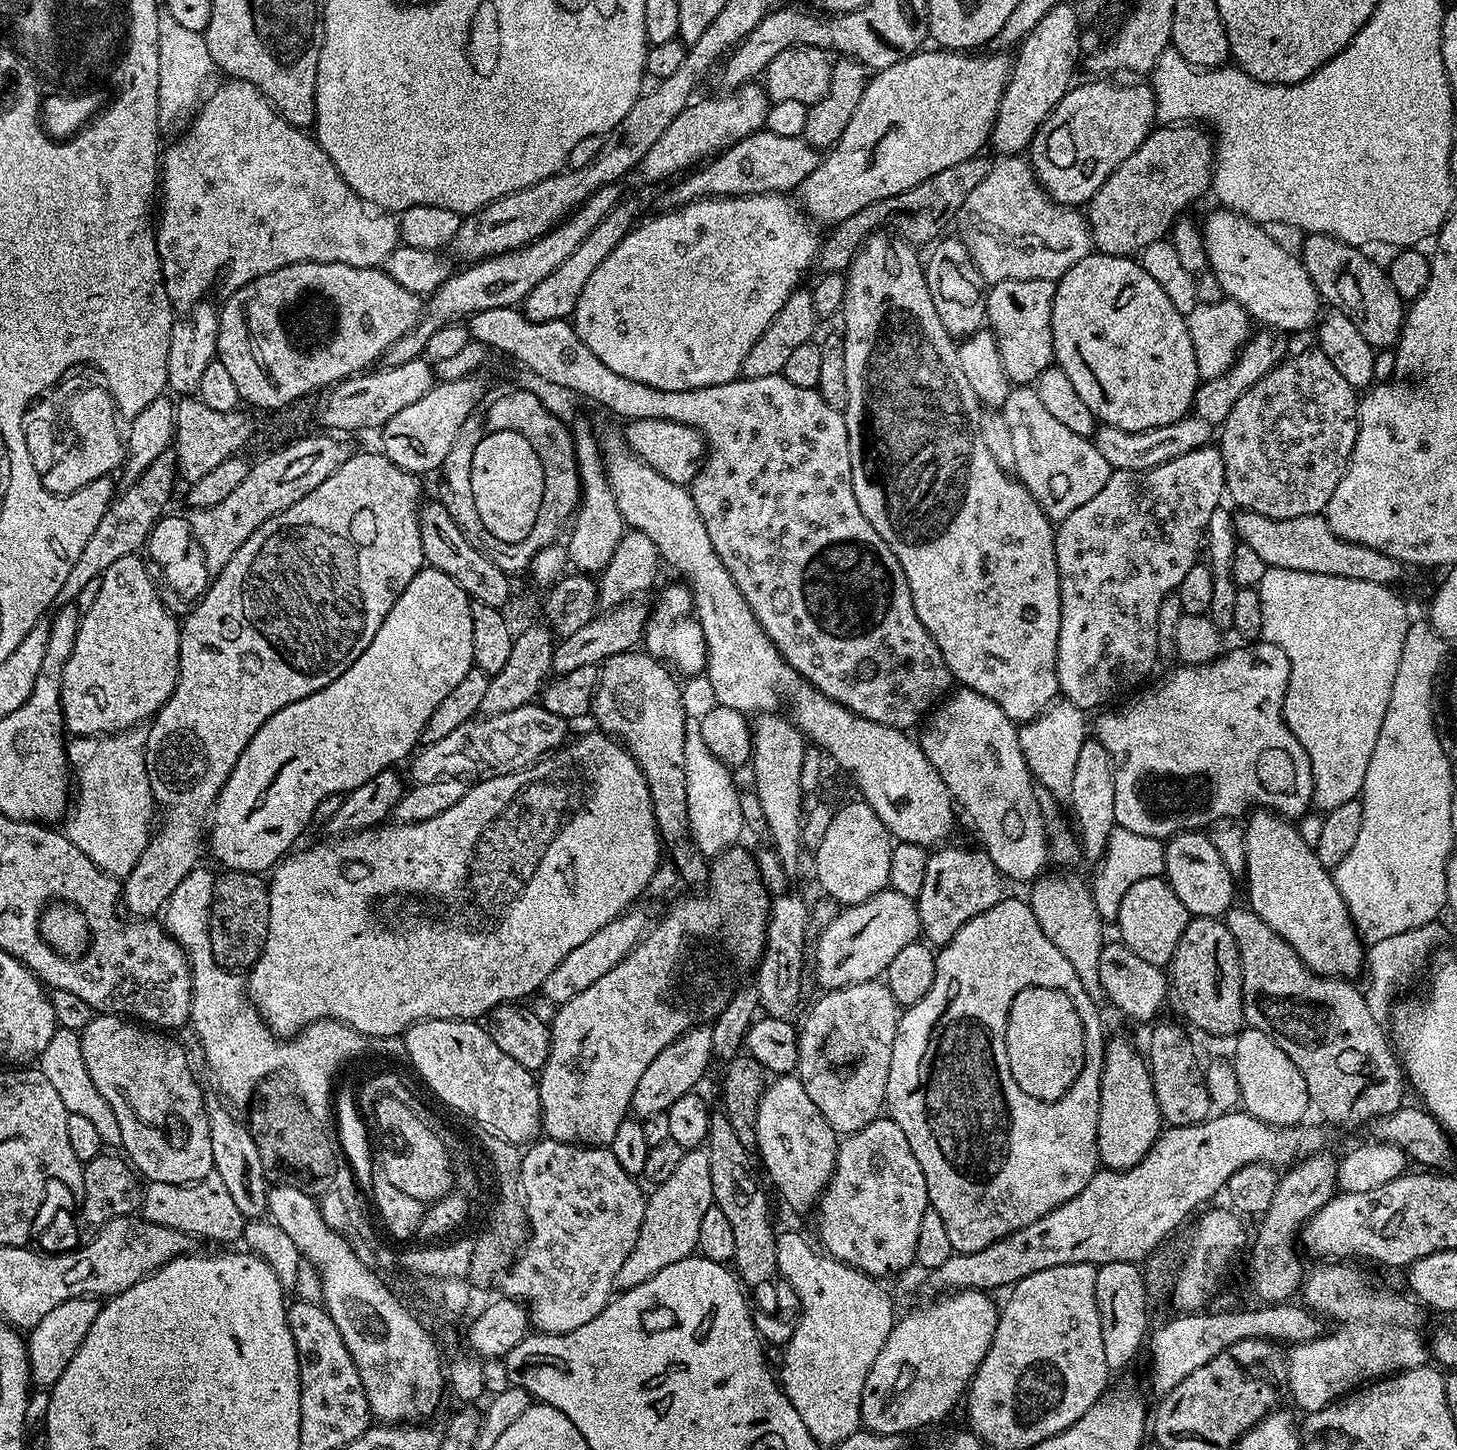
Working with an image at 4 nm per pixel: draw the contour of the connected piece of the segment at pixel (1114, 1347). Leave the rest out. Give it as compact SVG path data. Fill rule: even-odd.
M1110 1262L1096 1270L1096 1301L1098 1318L1102 1322L1102 1350L1106 1353L1109 1370L1124 1368L1136 1355L1141 1355L1150 1332L1148 1324L1148 1295L1144 1274L1139 1263Z

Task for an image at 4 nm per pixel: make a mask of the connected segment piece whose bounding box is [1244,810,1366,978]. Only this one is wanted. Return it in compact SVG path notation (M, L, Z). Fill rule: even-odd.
M1256 810L1247 820L1247 903L1252 911L1296 951L1310 971L1337 978L1356 978L1359 972L1361 975L1365 945L1352 924L1342 894L1338 894L1338 886L1332 881L1332 872L1318 862L1313 845L1304 841L1303 834L1292 825L1295 823L1275 812Z

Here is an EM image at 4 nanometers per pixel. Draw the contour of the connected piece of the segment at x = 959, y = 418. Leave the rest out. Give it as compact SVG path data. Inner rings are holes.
M876 230L864 241L852 264L846 269L842 313L846 318L843 337L848 401L843 414L846 434L850 438L850 474L854 486L854 498L858 498L862 514L866 514L866 522L870 522L874 530L878 530L882 542L886 542L894 558L898 558L898 566L902 566L902 574L906 576L910 588L914 610L922 626L930 634L930 638L934 638L938 650L942 650L953 681L993 700L1012 721L1027 722L1041 716L1044 709L1052 707L1060 691L1056 674L1060 583L1054 524L1040 509L1036 499L1024 489L1019 479L1010 478L1009 473L1003 472L998 462L990 458L990 450L986 450L986 445L982 443L980 433L982 405L976 399L974 390L970 390L970 382L966 382L966 374L962 374L962 366L958 366L957 341L946 330L946 326L942 326L938 310L934 310L934 302L926 286L924 265L921 257L916 257L916 252L917 249L907 240L901 240L899 236L891 235L884 230Z

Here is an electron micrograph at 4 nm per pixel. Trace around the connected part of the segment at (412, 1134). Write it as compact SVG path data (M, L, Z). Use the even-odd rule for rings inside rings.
M378 1099L374 1104L374 1113L376 1112L376 1130L374 1126L374 1132L377 1136L380 1135L380 1148L378 1144L378 1172L379 1175L386 1177L392 1185L397 1188L397 1190L402 1190L402 1194L410 1194L410 1198L418 1198L422 1202L435 1202L437 1200L443 1200L444 1196L447 1195L449 1189L453 1187L453 1172L452 1172L452 1162L448 1155L448 1150L444 1145L444 1142L439 1140L439 1134L437 1129L431 1124L427 1124L427 1119L423 1115L419 1116L417 1119L413 1119L410 1113L408 1113L408 1108L403 1108L401 1104L396 1104L396 1100L385 1100Z

